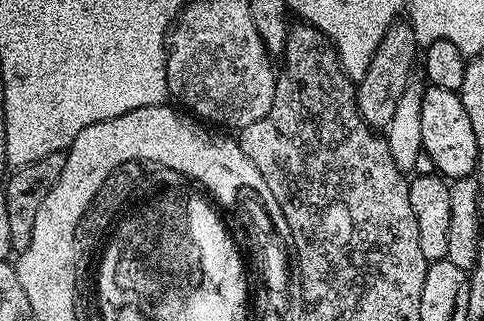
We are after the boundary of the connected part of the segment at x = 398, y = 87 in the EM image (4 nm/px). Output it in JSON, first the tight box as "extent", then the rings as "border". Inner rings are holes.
{"extent":[356,22,418,128],"border":[[[411,22],[391,23],[378,49],[374,49],[374,57],[370,57],[370,69],[366,69],[366,77],[356,83],[356,107],[369,127],[387,128],[390,117],[394,117],[394,109],[398,109],[402,93],[406,93],[409,83],[413,82],[412,69],[415,65],[417,68],[418,44]]]}

